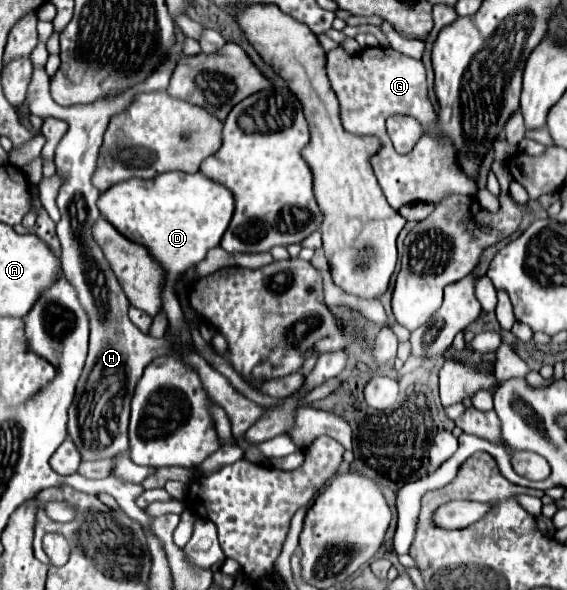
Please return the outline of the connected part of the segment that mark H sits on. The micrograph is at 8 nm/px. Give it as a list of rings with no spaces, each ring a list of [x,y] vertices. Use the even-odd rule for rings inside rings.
[[[174,26],[176,42],[170,46],[170,52],[154,68],[154,72],[134,88],[128,88],[122,94],[116,96],[104,96],[102,100],[96,100],[92,104],[78,104],[62,108],[50,98],[50,78],[44,68],[34,68],[32,78],[28,84],[28,108],[30,114],[36,116],[54,116],[68,122],[68,132],[60,140],[56,148],[56,172],[62,176],[62,188],[58,192],[58,208],[62,214],[62,220],[56,226],[60,244],[62,244],[62,270],[66,278],[74,284],[78,290],[78,298],[82,300],[82,306],[86,306],[86,312],[90,316],[90,350],[86,358],[86,366],[82,370],[82,376],[78,380],[76,396],[70,406],[70,420],[68,420],[68,434],[78,446],[82,460],[100,460],[108,458],[110,454],[122,452],[122,434],[128,434],[128,418],[130,418],[130,400],[134,394],[134,388],[142,376],[142,370],[156,358],[168,352],[172,344],[168,338],[150,338],[144,332],[138,332],[134,324],[130,324],[130,318],[126,318],[128,312],[128,298],[122,292],[108,260],[104,258],[102,250],[92,238],[92,224],[100,216],[96,200],[98,200],[98,188],[92,186],[90,178],[96,168],[98,150],[102,146],[104,130],[110,122],[110,118],[122,110],[128,108],[128,104],[144,92],[156,92],[166,90],[170,76],[176,68],[178,58],[184,54],[184,34],[178,26]]]

